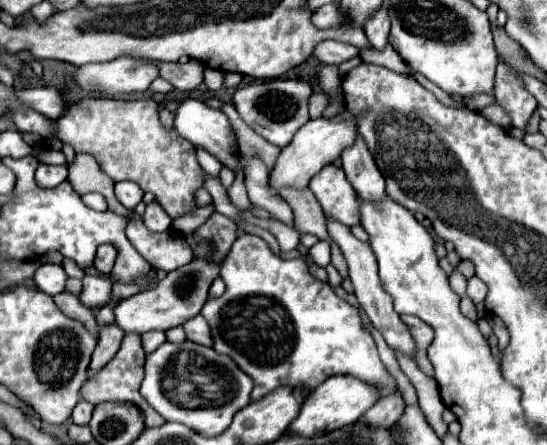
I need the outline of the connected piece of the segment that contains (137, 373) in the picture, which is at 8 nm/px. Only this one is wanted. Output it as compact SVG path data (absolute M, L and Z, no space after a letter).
M125 334L123 344L115 358L111 358L91 380L87 380L81 388L81 396L91 404L101 402L131 402L145 414L145 428L157 428L163 426L165 420L145 402L145 398L139 394L139 386L143 382L143 364L145 364L145 350L141 346L141 336L137 334Z

